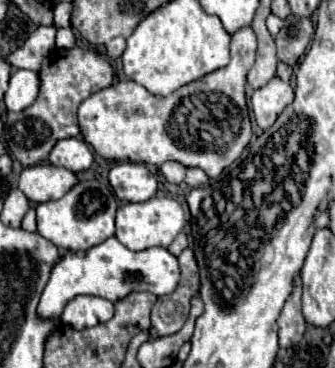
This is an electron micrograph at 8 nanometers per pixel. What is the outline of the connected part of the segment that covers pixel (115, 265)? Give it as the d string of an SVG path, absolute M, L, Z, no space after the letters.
M116 237L94 245L88 251L68 251L52 269L50 281L42 293L38 315L60 317L64 305L76 295L98 295L108 301L118 301L132 291L150 291L154 295L168 295L178 287L180 267L178 259L164 247L150 247L144 251L126 249Z

